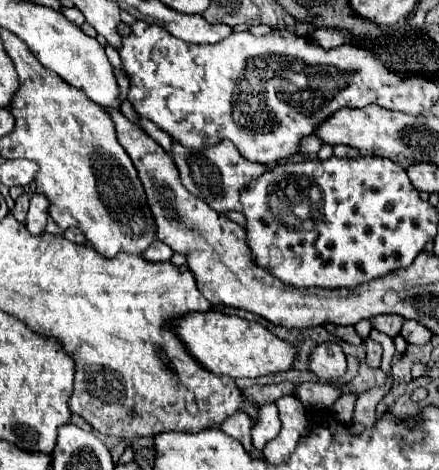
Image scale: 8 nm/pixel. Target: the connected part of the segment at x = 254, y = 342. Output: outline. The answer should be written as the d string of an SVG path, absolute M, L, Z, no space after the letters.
M219 311L191 313L175 323L179 339L185 343L189 353L211 373L229 377L263 377L269 373L289 371L297 361L297 349L273 335L267 327L245 321L237 315L223 315Z

